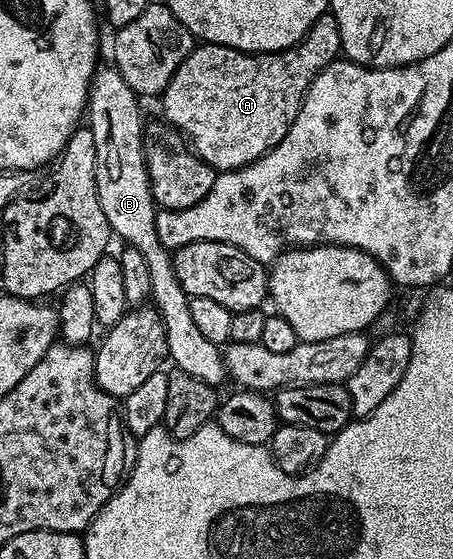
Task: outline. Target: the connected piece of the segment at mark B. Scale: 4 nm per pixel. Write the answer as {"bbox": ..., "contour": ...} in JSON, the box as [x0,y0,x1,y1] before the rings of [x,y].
{"bbox":[88,97,228,388],"contour":[[[94,97],[88,103],[88,126],[92,137],[96,137],[96,193],[100,197],[100,209],[104,209],[104,217],[111,232],[117,238],[119,235],[125,246],[134,247],[140,253],[144,253],[144,261],[148,261],[152,277],[150,299],[154,310],[160,313],[164,321],[169,362],[174,362],[173,366],[177,370],[192,373],[192,377],[200,377],[200,381],[204,381],[209,387],[217,388],[218,383],[227,382],[228,379],[226,360],[219,344],[208,341],[208,337],[204,337],[204,333],[200,333],[200,329],[192,321],[191,296],[187,295],[186,290],[180,285],[174,272],[171,252],[162,246],[156,233],[156,204],[142,152],[143,140],[139,136],[137,139],[132,132],[126,131],[124,124],[118,123],[122,119],[121,111],[130,111],[134,107],[135,100],[130,99]]]}

